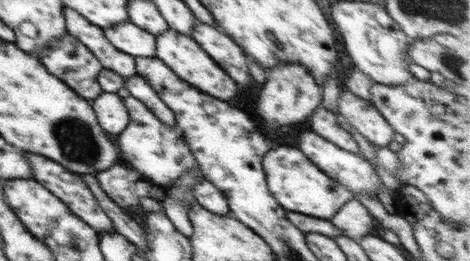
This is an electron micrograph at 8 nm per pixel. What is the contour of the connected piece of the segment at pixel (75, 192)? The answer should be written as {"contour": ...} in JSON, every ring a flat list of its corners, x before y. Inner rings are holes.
{"contour":[[26,152,26,156,30,156,29,163,30,166,32,166,31,178,50,189,50,192,53,192,62,203,66,204,70,212,76,214,76,216,83,222,86,222,90,228,94,228,99,235,110,234,110,232,116,231,112,220,104,213,93,192,78,174,68,170,56,161,52,162,50,158,44,158,44,156,38,156,38,154,30,154,30,152]]}

